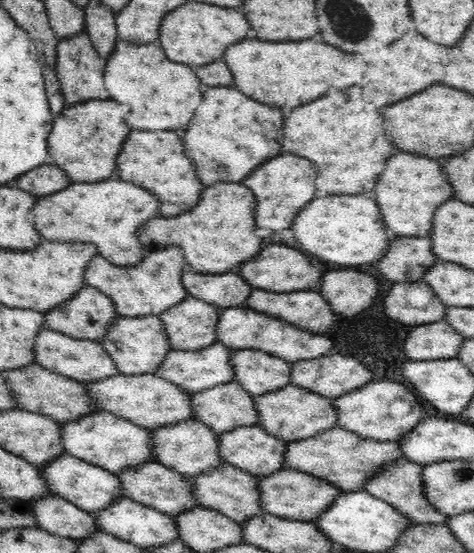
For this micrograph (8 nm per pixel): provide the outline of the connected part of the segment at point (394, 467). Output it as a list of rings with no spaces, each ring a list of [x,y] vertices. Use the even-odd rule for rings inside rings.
[[[395,460],[384,466],[381,472],[373,474],[369,482],[365,482],[365,491],[390,504],[397,512],[411,520],[412,524],[439,524],[445,523],[449,518],[444,512],[433,508],[425,494],[423,485],[423,465],[408,460]]]

